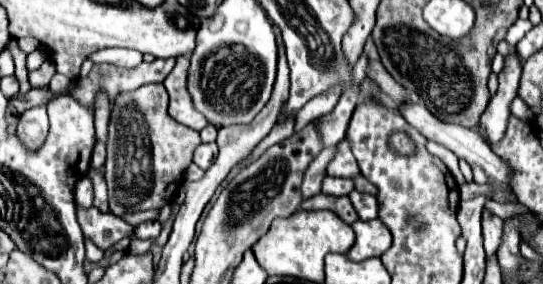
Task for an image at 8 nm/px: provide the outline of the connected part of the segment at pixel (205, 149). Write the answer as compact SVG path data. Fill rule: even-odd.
M203 143L195 149L193 163L197 163L201 169L207 169L213 165L215 157L217 157L217 143Z

